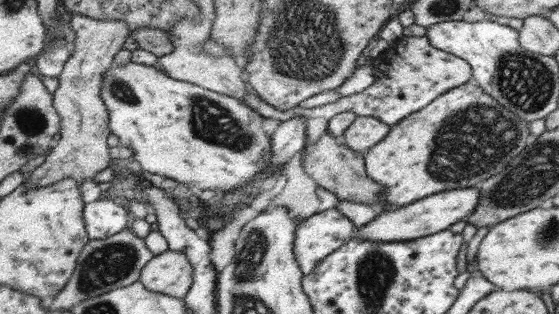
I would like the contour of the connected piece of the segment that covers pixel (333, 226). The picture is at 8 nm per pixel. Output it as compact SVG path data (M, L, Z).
M335 207L300 220L297 232L295 232L295 252L293 254L297 258L297 264L301 264L303 275L312 273L322 260L338 251L344 244L349 243L351 239L355 238L356 232L354 221Z

